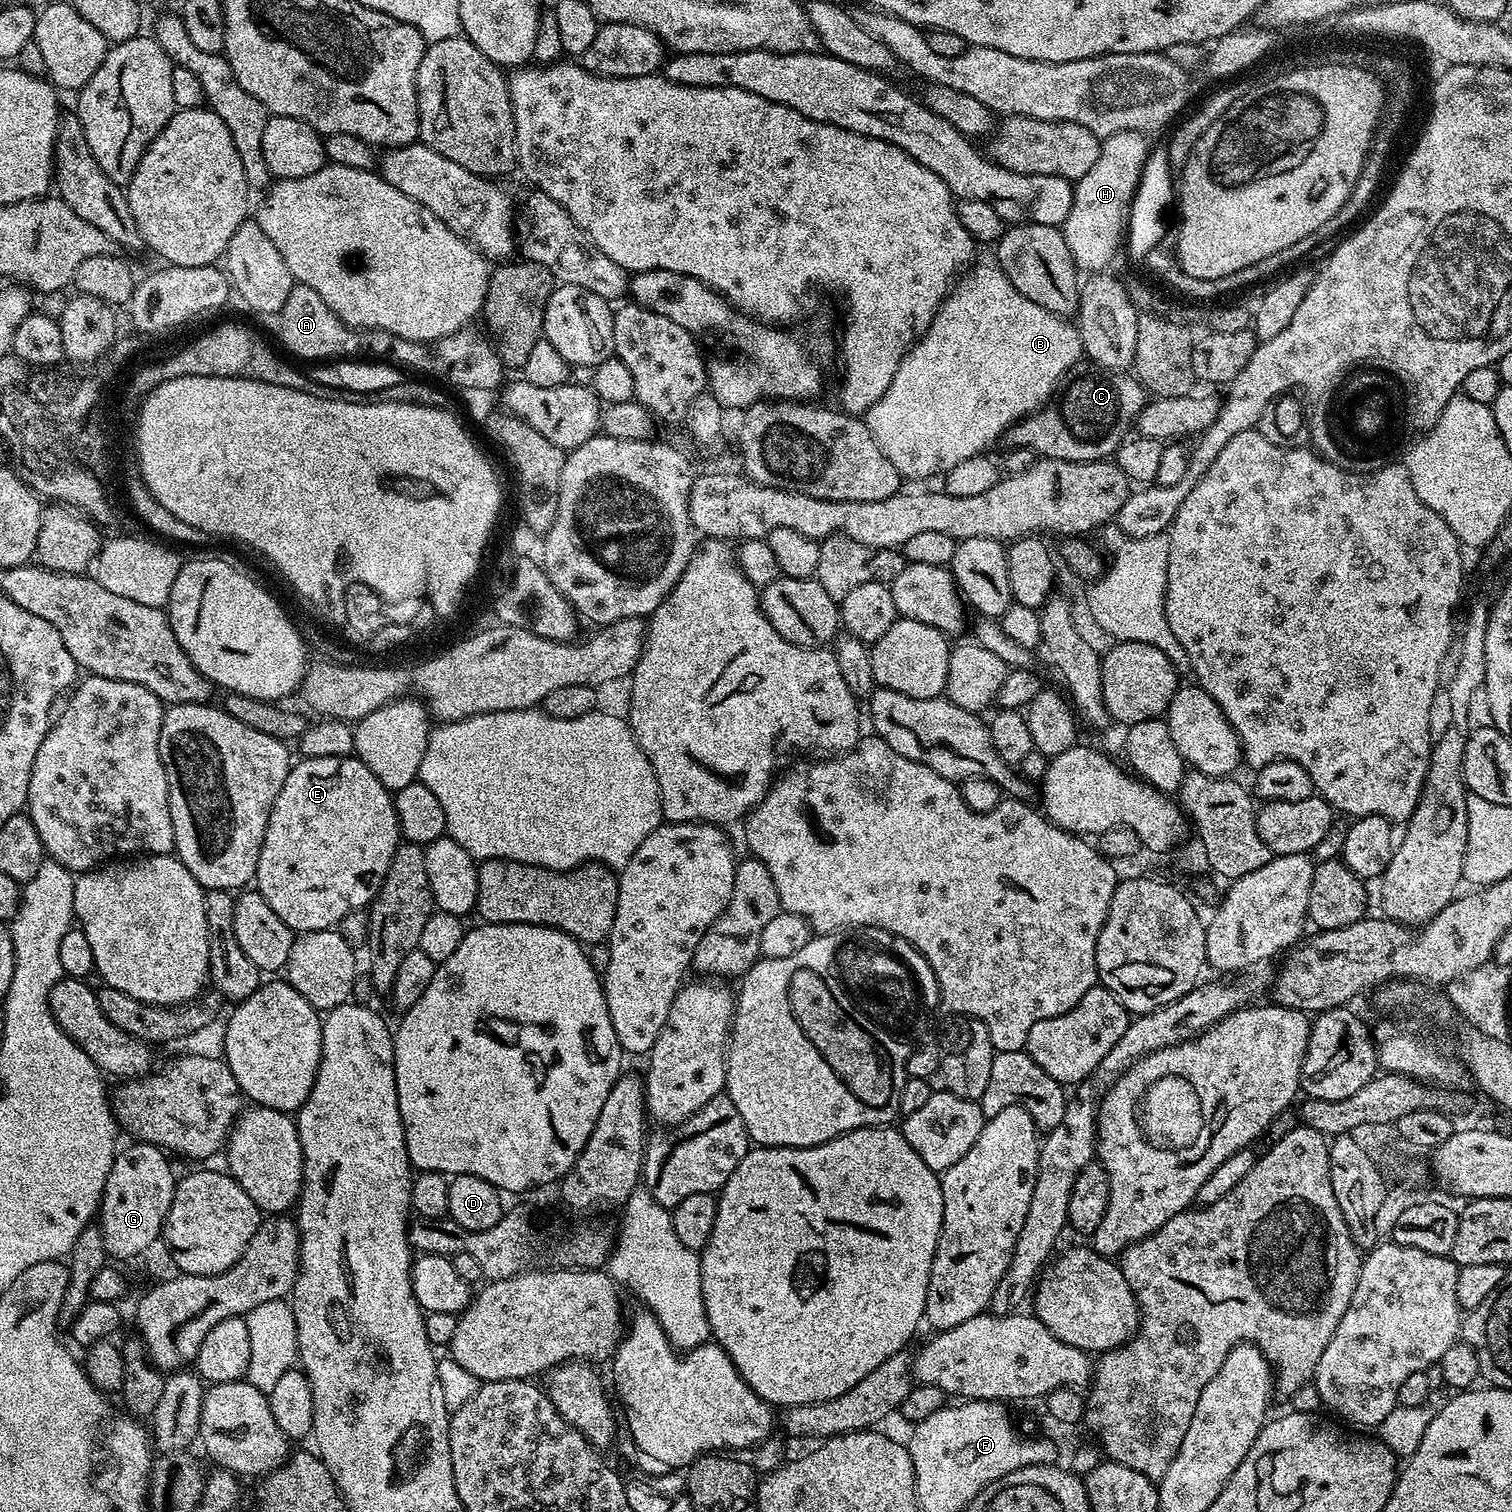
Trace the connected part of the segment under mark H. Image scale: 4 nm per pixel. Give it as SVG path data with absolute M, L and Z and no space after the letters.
M1119 132L1113 136L1103 137L1098 154L1098 162L1090 166L1089 172L1082 174L1082 178L1075 181L1072 190L1072 205L1070 214L1066 214L1062 231L1066 238L1066 246L1074 258L1077 269L1084 274L1095 274L1105 271L1108 263L1116 256L1116 251L1121 251L1122 241L1126 236L1126 225L1131 210L1132 199L1138 190L1140 175L1148 158L1150 144L1147 144L1143 132Z

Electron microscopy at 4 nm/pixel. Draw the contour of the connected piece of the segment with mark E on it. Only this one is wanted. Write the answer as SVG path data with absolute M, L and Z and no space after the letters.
M355 755L343 756L342 758L301 759L289 768L286 782L282 782L282 790L278 790L278 798L274 798L274 806L270 810L270 818L258 858L254 888L255 891L262 894L262 898L266 898L270 910L274 910L274 914L278 914L278 918L282 918L282 922L286 922L286 926L292 928L293 933L317 932L327 928L335 929L336 923L347 912L356 912L359 908L364 910L371 905L372 899L376 897L386 878L386 870L390 870L390 862L394 858L396 849L400 847L401 843L402 837L398 826L398 814L396 813L396 801L393 793L389 792L386 786L382 786L382 782L378 782L378 778L374 778L374 774L370 774L370 770L361 760L357 760Z

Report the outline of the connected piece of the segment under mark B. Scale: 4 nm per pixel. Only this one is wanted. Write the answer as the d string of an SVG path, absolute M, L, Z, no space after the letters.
M977 259L955 281L952 291L940 303L940 308L934 314L934 318L925 330L924 335L900 359L900 365L894 374L894 380L890 382L890 386L886 390L886 394L882 394L882 398L878 398L878 402L874 402L874 406L866 413L866 423L874 442L878 442L878 450L882 450L882 454L886 458L890 458L890 462L894 462L894 466L900 471L901 477L905 481L924 480L927 476L943 477L945 472L948 472L954 466L958 466L958 462L966 462L966 458L974 458L987 453L989 451L988 447L995 440L999 441L1011 424L1017 424L1032 412L1043 408L1051 400L1052 393L1056 391L1064 375L1075 364L1081 363L1084 356L1079 327L1071 319L1055 316L1050 310L1038 306L1038 302L1030 302L1030 298L1018 294L1018 290L1014 290L1014 282L1010 282L1006 278L1006 274L995 259L979 260Z

